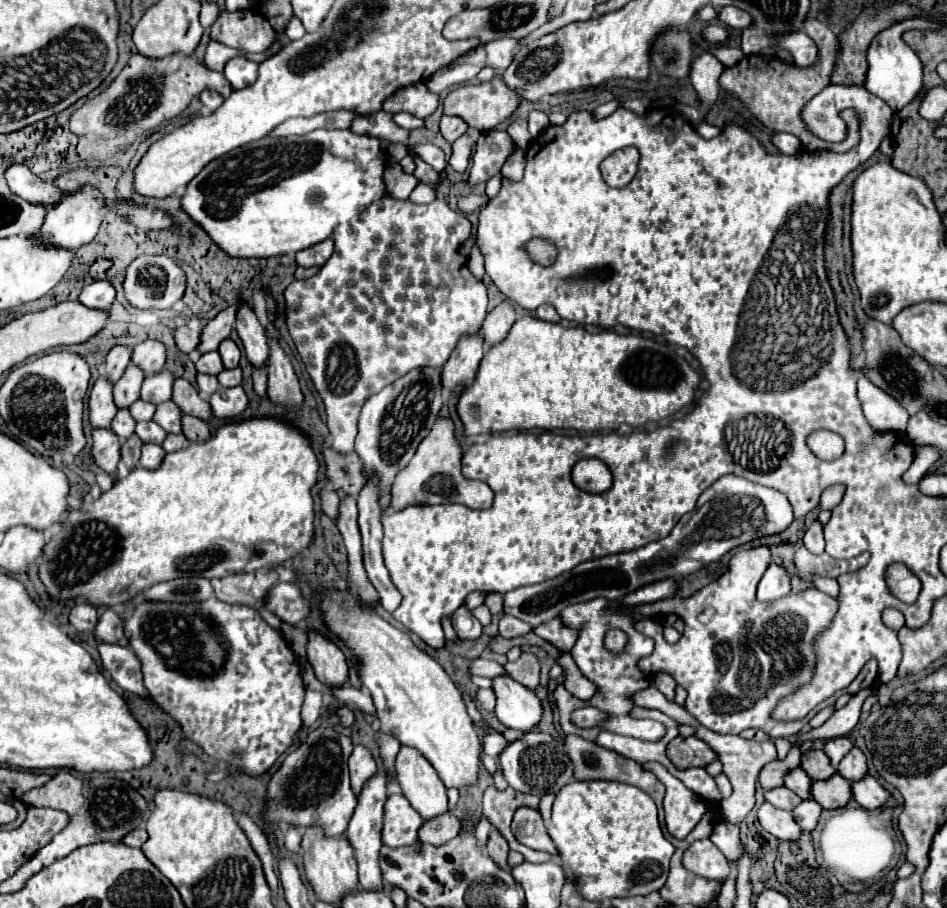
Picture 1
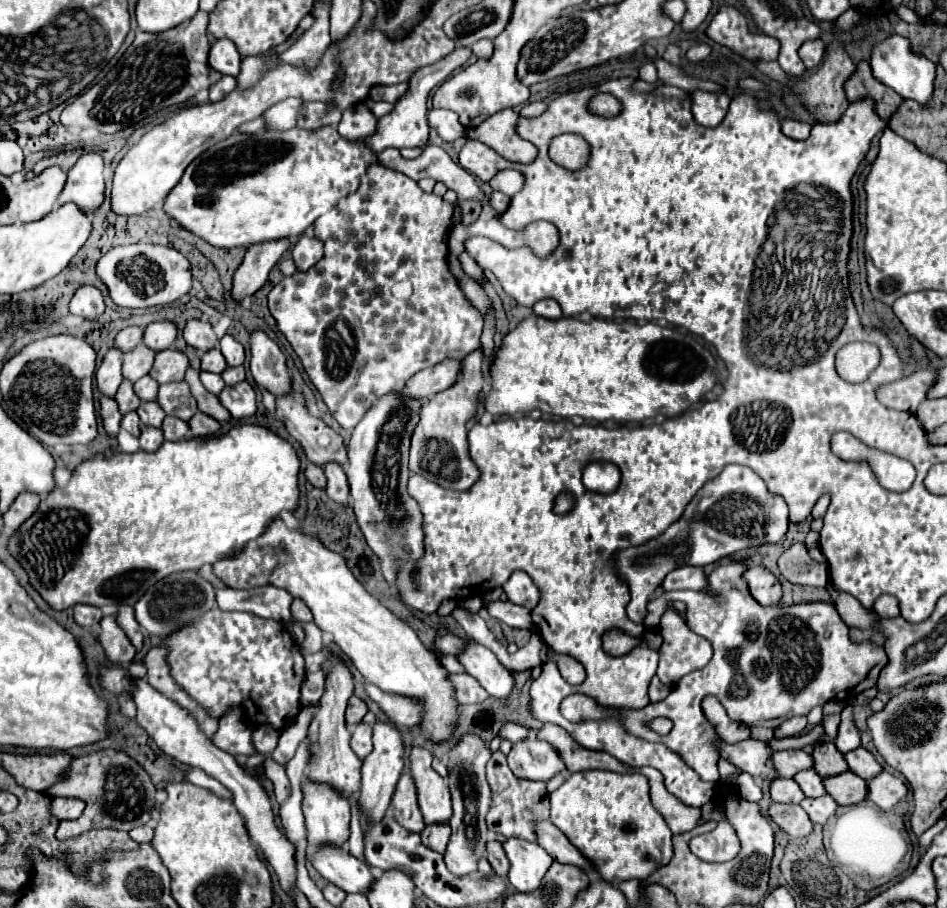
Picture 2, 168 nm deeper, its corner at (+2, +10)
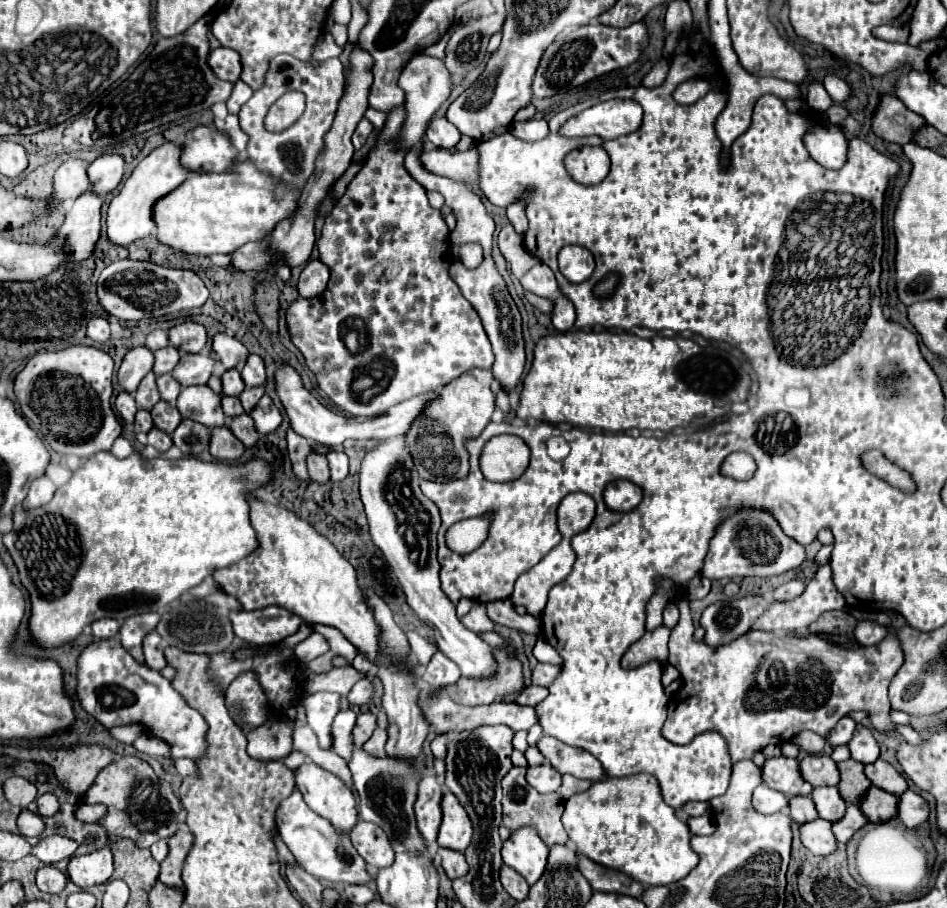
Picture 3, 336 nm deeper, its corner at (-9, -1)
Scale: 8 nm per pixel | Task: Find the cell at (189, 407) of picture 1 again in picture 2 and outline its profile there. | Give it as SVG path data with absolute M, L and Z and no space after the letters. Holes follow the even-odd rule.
M188 369L186 375L184 375L184 381L190 385L190 391L192 391L192 397L196 399L198 403L198 409L210 417L214 417L216 421L228 421L230 419L230 413L220 405L218 397L212 395L210 391L204 391L204 385L200 383L198 379L198 371L196 369Z

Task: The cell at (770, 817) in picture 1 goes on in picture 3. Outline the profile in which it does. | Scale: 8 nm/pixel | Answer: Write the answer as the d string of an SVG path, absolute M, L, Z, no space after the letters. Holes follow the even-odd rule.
M817 818L801 826L801 842L805 848L809 848L809 852L817 856L829 856L837 848L837 838L831 830L831 822L823 818Z

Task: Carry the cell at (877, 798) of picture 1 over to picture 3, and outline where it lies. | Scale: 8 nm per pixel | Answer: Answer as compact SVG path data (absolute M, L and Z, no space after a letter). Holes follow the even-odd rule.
M907 790L899 796L899 816L907 828L917 828L919 824L929 820L929 804L915 792Z

